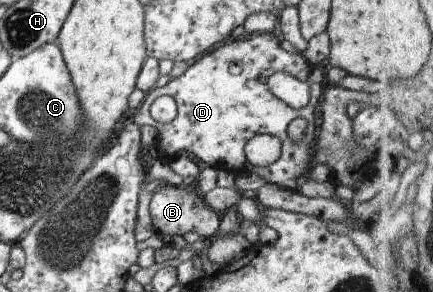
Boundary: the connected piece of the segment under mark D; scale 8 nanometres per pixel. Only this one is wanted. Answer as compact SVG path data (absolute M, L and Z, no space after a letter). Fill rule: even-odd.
M277 31L243 35L219 45L212 53L202 55L181 77L173 79L165 87L154 88L138 107L139 111L133 120L137 126L149 125L159 132L156 140L161 153L159 159L164 162L185 154L202 166L244 174L248 173L247 165L241 163L245 163L247 142L257 134L274 135L281 141L281 163L277 163L277 167L269 167L268 183L291 190L298 189L301 177L308 175L314 166L314 151L318 142L315 109L321 99L321 84L309 84L311 101L301 109L289 107L269 91L267 82L273 73L286 73L306 82L312 69L304 56L287 53L280 42ZM162 96L173 97L178 108L175 120L167 124L156 123L150 117L153 101ZM296 117L307 119L308 126L304 139L294 143L287 134L287 125Z

